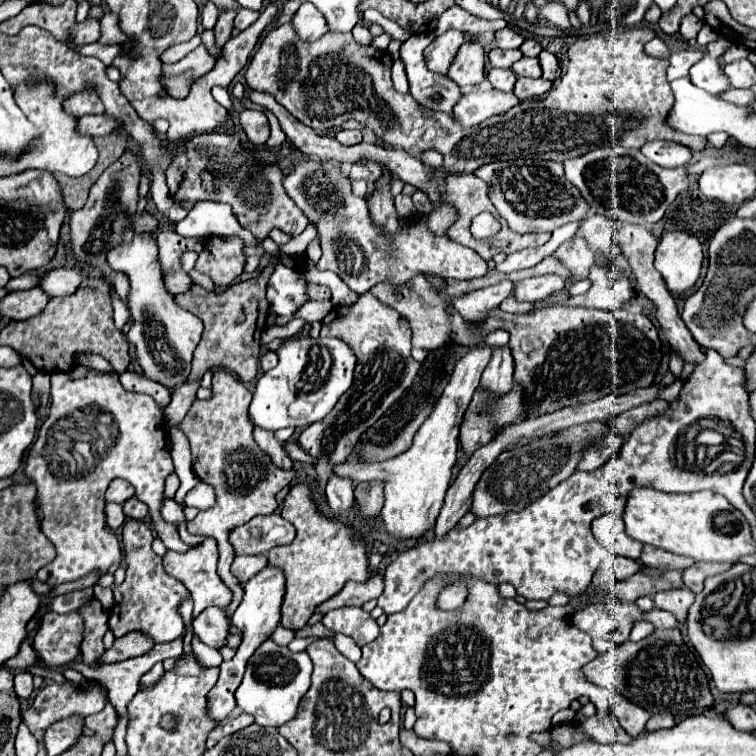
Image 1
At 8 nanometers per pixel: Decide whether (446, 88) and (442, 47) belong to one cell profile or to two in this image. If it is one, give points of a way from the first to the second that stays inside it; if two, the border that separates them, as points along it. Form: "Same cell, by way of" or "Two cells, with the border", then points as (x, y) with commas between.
Two cells, with the border (437, 36), (434, 42), (429, 47), (426, 47), (424, 59), (426, 60), (426, 65), (432, 71), (449, 74)

